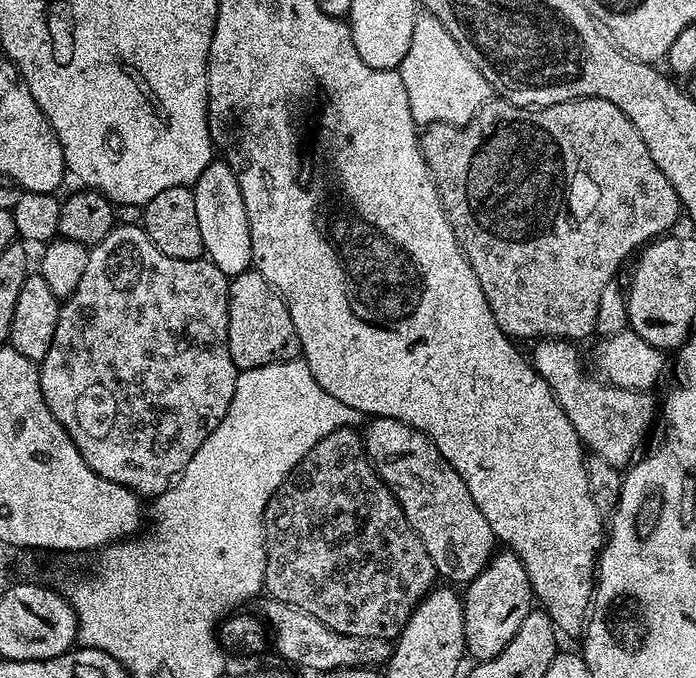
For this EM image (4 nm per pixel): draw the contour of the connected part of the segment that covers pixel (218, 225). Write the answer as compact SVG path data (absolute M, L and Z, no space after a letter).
M216 158L206 170L202 170L196 183L191 185L207 259L229 278L253 267L250 222L246 218L246 202L242 202L242 190L238 186L236 174L237 171L231 164Z

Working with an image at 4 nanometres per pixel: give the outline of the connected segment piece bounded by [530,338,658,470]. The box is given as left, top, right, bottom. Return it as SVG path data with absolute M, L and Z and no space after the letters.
M542 338L539 339L532 352L530 352L530 362L536 372L544 381L550 385L552 395L562 406L563 412L574 426L580 441L593 454L602 457L606 462L610 462L615 468L625 469L629 467L635 458L641 453L641 446L650 430L654 420L654 414L658 412L658 402L651 397L652 394L644 390L633 388L622 388L610 384L599 377L588 374L584 370L582 360L571 341L562 338Z

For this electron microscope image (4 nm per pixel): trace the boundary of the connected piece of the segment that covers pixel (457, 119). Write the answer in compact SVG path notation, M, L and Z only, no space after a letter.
M427 14L417 15L413 24L410 48L399 69L406 98L410 98L410 114L418 126L429 124L469 124L480 113L480 107L490 99L486 78L462 54L458 42L450 38L446 26L438 18Z

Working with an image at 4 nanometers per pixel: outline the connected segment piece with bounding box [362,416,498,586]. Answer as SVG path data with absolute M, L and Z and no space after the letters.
M378 416L363 429L362 435L368 459L389 490L396 495L397 502L406 514L406 522L410 522L414 534L418 534L422 546L426 546L426 554L430 554L430 562L434 562L437 577L444 579L445 576L448 579L445 581L456 586L467 585L488 565L497 551L498 541L490 530L490 522L486 522L482 510L478 510L474 498L470 498L470 490L466 490L466 482L462 482L458 470L454 470L454 466L450 466L450 462L442 458L438 446L434 446L427 434L406 426L406 422Z

